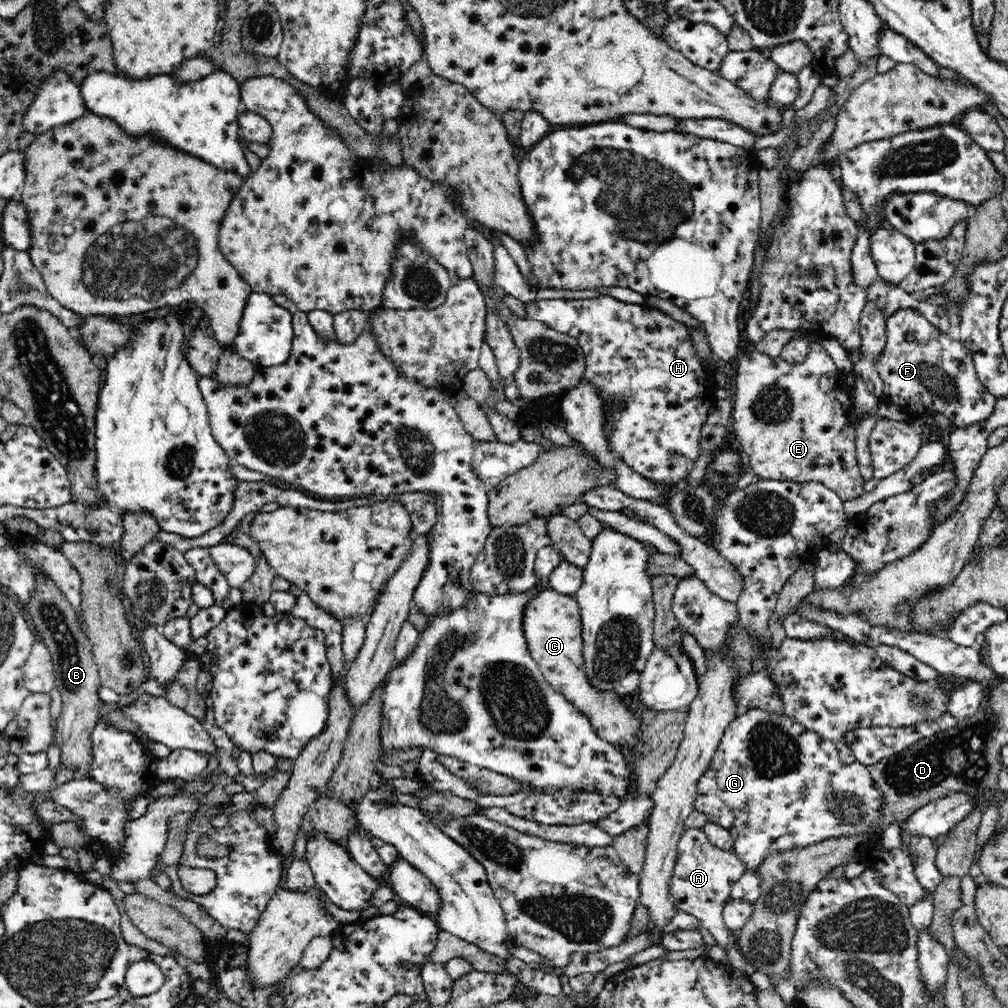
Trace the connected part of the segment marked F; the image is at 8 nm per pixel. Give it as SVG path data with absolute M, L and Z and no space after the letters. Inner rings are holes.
M910 308L899 309L889 316L885 323L886 344L875 362L875 369L884 381L881 402L897 404L900 411L908 416L908 420L930 413L940 413L949 418L957 428L982 422L992 414L998 398L990 394L983 385L977 375L975 362L962 342L942 334L920 311Z

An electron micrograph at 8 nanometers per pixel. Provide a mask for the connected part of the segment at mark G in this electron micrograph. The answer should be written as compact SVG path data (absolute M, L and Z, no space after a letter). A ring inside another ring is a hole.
M751 708L751 710L738 715L722 735L708 770L699 779L697 794L694 798L694 809L706 814L707 822L716 823L722 826L723 829L730 831L730 834L734 837L733 849L734 853L738 855L738 860L743 862L748 872L754 872L758 870L761 862L765 861L766 857L773 856L774 853L785 852L788 849L805 848L805 846L816 845L817 842L822 842L822 840L842 835L859 835L863 837L863 840L870 840L872 837L881 836L884 828L886 828L885 823L881 822L882 803L882 792L878 791L877 784L874 783L873 775L870 774L868 767L858 761L852 764L842 763L838 747L833 740L824 738L821 734L814 731L808 732L808 729L805 730L799 723L786 718L782 713Z

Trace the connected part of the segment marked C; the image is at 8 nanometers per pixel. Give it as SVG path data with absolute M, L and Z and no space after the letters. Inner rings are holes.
M551 588L542 589L529 602L524 614L523 630L529 652L551 689L566 697L580 713L584 712L602 739L634 748L636 736L641 732L636 714L620 698L616 698L614 692L594 689L586 677L581 624L579 604L572 595L559 593Z

